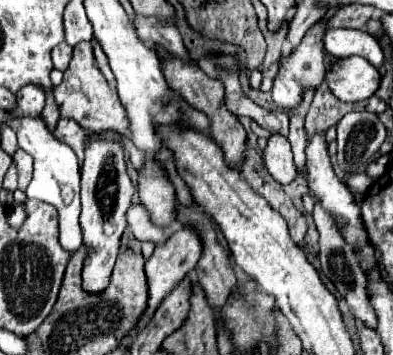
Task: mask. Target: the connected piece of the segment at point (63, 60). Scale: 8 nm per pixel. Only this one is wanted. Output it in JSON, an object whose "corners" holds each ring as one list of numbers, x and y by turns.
{"corners":[[60,43,52,49,52,63,56,69,64,71,70,63,70,57,72,57,72,47,68,43]]}

